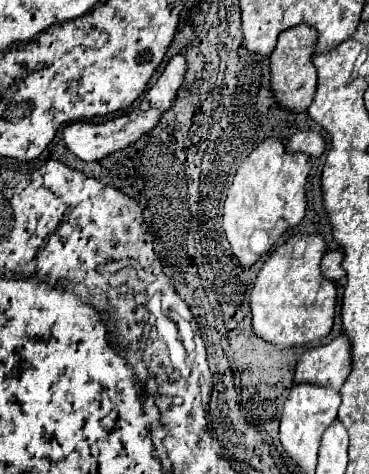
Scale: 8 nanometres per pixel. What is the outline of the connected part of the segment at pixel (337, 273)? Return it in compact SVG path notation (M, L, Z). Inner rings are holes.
M330 250L324 258L322 258L322 272L332 278L332 280L340 280L346 276L344 268L342 268L342 258L344 252L342 250Z

